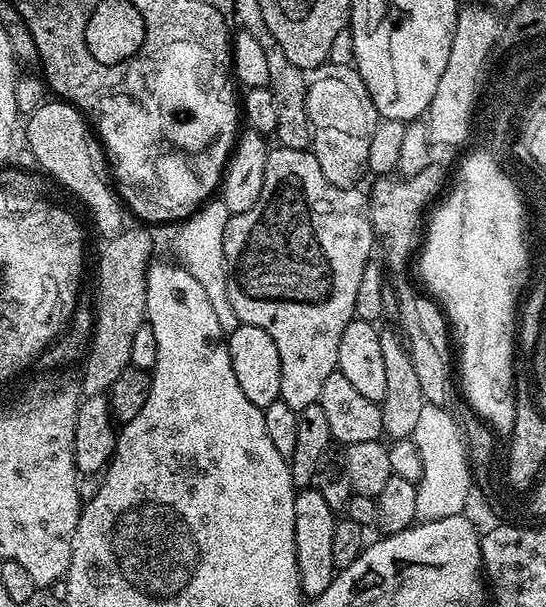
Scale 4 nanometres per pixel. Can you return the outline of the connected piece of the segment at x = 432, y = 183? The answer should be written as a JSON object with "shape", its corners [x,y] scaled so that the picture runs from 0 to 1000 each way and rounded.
{"shape":[[[791,270],[771,283],[762,283],[762,290],[692,290],[683,298],[685,308],[674,313],[678,361],[698,412],[701,405],[700,418],[707,423],[703,438],[711,446],[712,463],[714,458],[722,463],[718,476],[723,484],[742,488],[751,478],[744,450],[751,445],[751,430],[756,425],[760,430],[767,417],[769,400],[777,392],[777,361],[789,344],[788,331],[804,325],[808,306],[821,300],[821,287],[802,270]]]}

